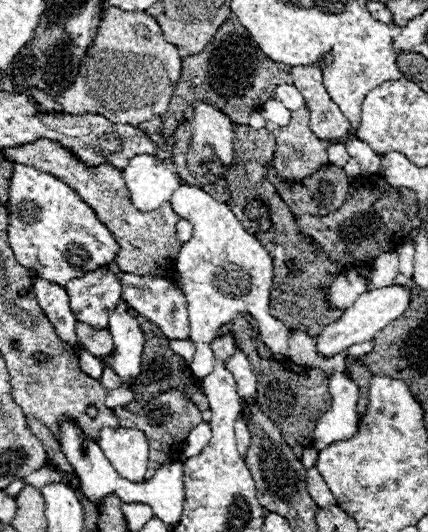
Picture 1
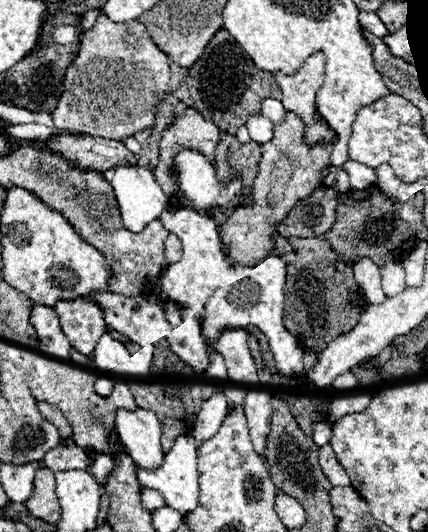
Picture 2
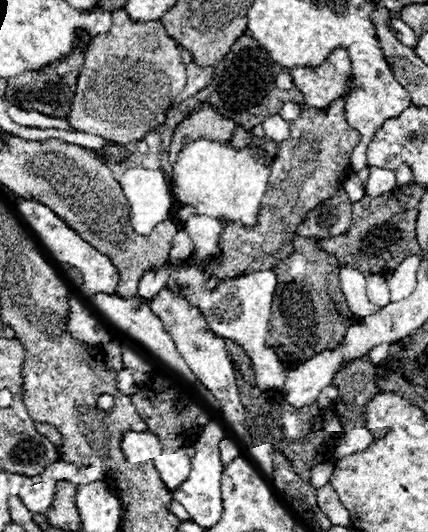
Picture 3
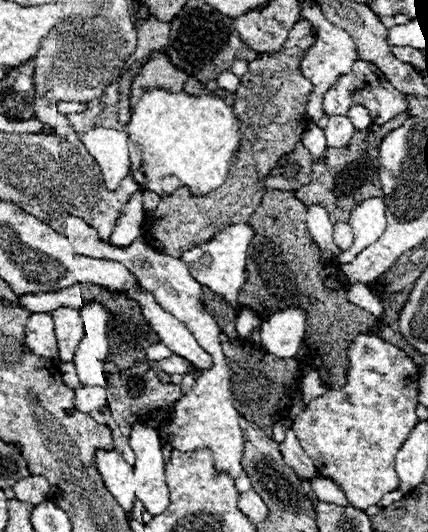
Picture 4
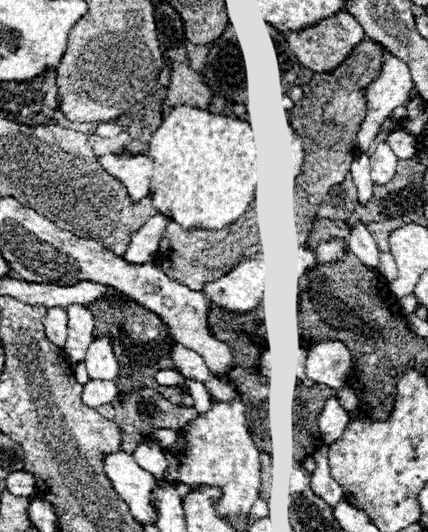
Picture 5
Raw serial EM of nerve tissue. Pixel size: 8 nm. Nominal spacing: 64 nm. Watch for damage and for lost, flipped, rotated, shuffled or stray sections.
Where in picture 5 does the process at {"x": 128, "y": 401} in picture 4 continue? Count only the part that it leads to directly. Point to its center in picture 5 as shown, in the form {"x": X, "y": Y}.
{"x": 138, "y": 413}

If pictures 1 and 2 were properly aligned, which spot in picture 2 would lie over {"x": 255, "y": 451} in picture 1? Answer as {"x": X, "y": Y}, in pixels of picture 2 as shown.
{"x": 267, "y": 428}

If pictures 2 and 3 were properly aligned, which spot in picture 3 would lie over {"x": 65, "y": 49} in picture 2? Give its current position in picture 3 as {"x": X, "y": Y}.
{"x": 81, "y": 51}

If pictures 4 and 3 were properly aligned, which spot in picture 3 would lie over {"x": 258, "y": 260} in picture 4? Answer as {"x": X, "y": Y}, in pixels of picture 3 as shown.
{"x": 286, "y": 311}

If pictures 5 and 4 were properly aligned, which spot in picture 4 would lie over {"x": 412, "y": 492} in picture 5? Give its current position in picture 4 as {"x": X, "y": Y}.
{"x": 383, "y": 460}

